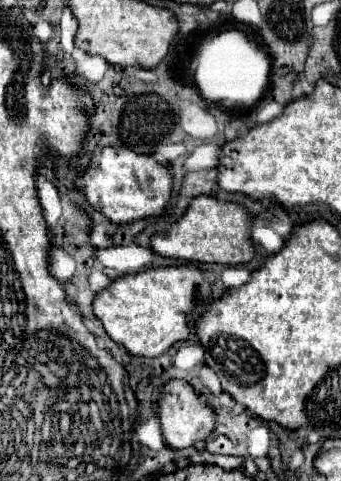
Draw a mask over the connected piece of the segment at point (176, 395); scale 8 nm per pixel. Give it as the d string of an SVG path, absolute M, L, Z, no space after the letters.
M169 380L169 382L165 382L163 390L161 390L159 398L157 398L157 404L159 404L157 416L159 416L163 440L173 450L201 444L211 434L211 430L215 428L215 412L205 402L201 402L197 398L193 388L185 380Z

